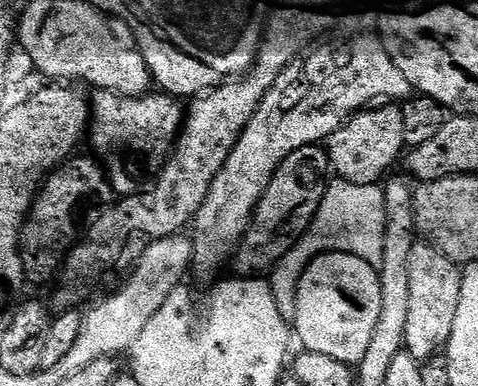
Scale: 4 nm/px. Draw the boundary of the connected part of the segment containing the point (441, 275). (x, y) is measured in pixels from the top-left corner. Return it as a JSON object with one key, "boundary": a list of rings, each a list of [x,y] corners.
{"boundary":[[[415,242],[408,258],[408,272],[410,305],[404,330],[404,350],[412,354],[412,358],[425,362],[445,353],[452,338],[452,325],[456,322],[456,310],[460,306],[462,268],[434,244]]]}

